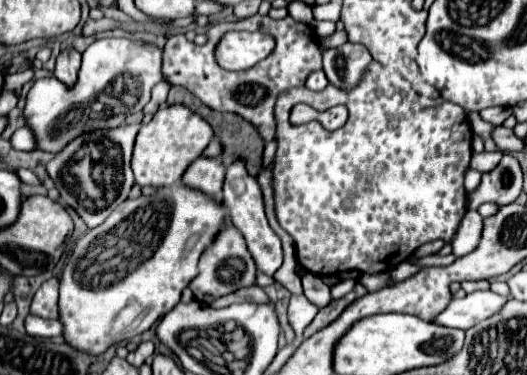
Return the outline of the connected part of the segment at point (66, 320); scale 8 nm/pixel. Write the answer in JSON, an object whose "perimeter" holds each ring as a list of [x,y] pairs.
{"perimeter":[[[184,183],[158,187],[152,195],[126,199],[118,205],[108,219],[80,237],[60,277],[58,321],[62,323],[64,341],[84,353],[102,355],[110,345],[130,341],[132,337],[148,331],[158,319],[174,309],[182,291],[198,275],[198,259],[208,249],[210,241],[224,229],[226,209],[220,199],[206,195]]]}

